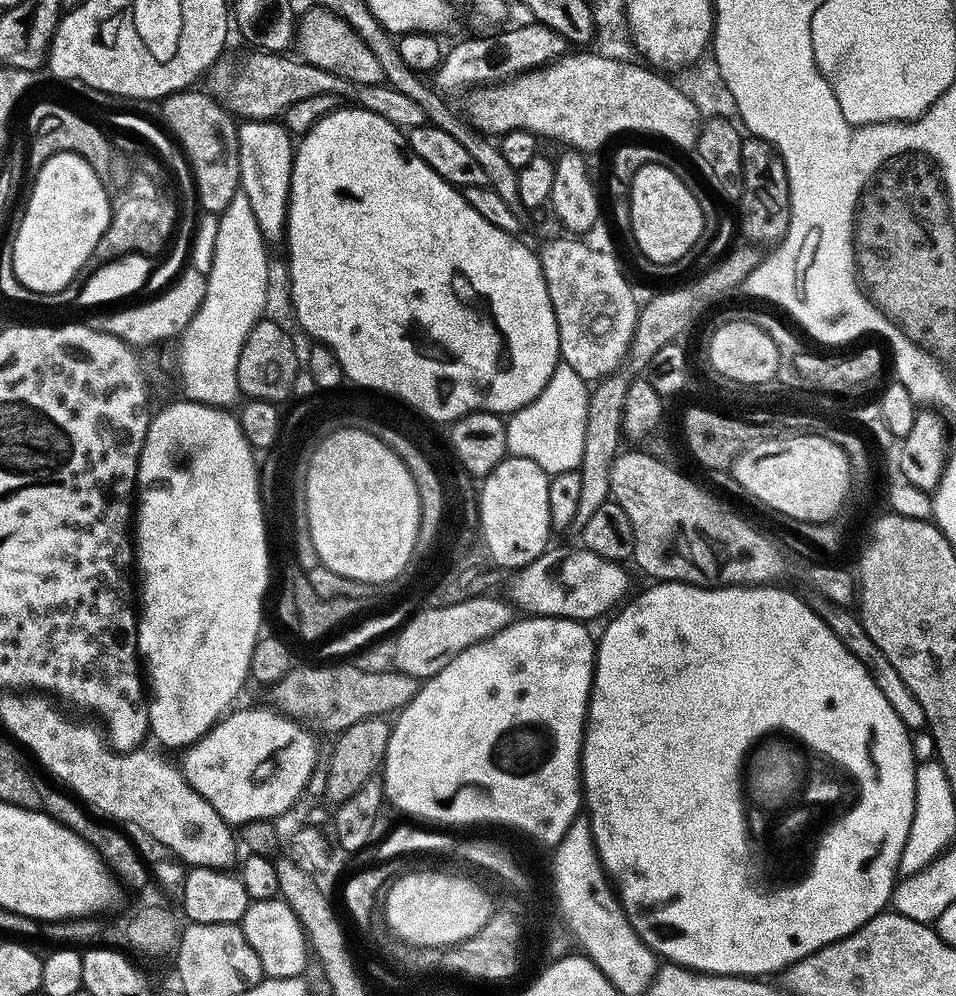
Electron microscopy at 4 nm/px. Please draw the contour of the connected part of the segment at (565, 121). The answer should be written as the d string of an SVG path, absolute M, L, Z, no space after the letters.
M592 50L577 52L580 52L577 56L565 54L559 60L554 60L542 68L523 72L520 76L513 76L511 80L471 89L467 93L466 116L472 127L496 138L515 128L525 128L537 138L549 136L552 140L561 140L564 146L571 146L581 154L589 154L588 152L594 151L595 148L602 147L611 136L616 136L619 132L649 132L652 136L669 140L673 149L695 149L702 127L702 117L694 102L686 98L669 77L668 80L664 77L667 75L648 66L630 66L622 61L612 61L610 58L598 56Z

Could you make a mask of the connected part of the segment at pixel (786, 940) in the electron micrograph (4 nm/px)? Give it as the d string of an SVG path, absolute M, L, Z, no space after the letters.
M656 582L651 586L653 588L646 589L637 600L629 599L607 621L609 624L605 626L604 633L598 636L596 644L592 695L588 701L588 719L582 749L582 792L586 797L586 812L587 808L589 812L587 815L592 821L592 841L596 843L596 852L600 855L600 863L603 864L605 873L618 889L624 913L628 915L632 928L640 936L640 941L647 948L651 948L657 957L664 959L665 956L668 959L665 961L673 965L717 976L764 978L767 977L767 972L783 973L797 960L804 959L807 955L826 947L827 944L857 931L872 916L885 911L886 905L891 901L892 889L898 883L902 850L910 834L910 822L914 818L916 805L918 757L912 753L910 738L912 736L907 726L900 721L898 714L891 708L890 702L883 697L882 691L873 682L868 669L835 636L834 630L811 608L807 599L799 600L794 593L780 588L784 586L697 586L671 582Z

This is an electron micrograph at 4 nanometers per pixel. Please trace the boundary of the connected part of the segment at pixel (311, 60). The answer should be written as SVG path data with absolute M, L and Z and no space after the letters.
M318 6L299 17L295 29L295 51L304 63L318 69L330 70L336 77L364 85L378 85L385 81L384 71L359 34L341 17Z

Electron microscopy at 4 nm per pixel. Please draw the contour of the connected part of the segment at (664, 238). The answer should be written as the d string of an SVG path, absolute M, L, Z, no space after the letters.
M647 164L636 168L632 176L632 193L626 201L631 220L630 234L636 239L638 252L663 266L682 259L706 232L705 209L700 208L695 194L672 170L667 164Z

